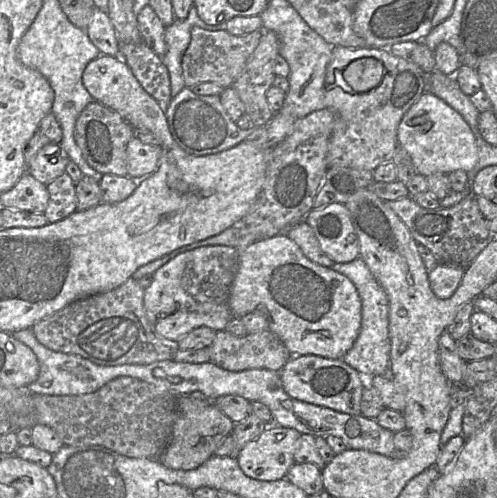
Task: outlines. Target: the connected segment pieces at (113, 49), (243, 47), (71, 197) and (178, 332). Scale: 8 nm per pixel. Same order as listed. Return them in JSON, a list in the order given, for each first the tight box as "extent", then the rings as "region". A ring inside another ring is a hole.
[{"extent":[85,7,119,57],"region":[[[97,7],[93,9],[85,33],[101,54],[119,57],[118,37],[106,11]]]},{"extent":[182,26,263,89],"region":[[[197,26],[192,27],[190,43],[182,57],[184,86],[191,89],[198,83],[214,82],[223,88],[230,87],[246,66],[263,31],[261,28],[246,35],[236,36],[226,30],[209,31]]]},{"extent":[43,172,77,223],"region":[[[65,172],[47,184],[49,200],[43,214],[48,223],[60,221],[77,211],[75,186]]]},{"extent":[144,246,239,342],"region":[[[202,246],[177,255],[157,269],[151,284],[144,289],[144,309],[153,330],[169,342],[177,342],[201,326],[207,326],[215,332],[224,330],[234,317],[229,297],[239,253],[232,246]]]}]

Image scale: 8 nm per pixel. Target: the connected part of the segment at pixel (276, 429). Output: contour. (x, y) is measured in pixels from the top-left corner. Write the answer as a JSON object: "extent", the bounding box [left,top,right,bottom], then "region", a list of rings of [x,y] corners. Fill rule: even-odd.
{"extent":[234,424,300,481],"region":[[[270,424],[234,456],[242,471],[251,478],[262,481],[283,479],[295,464],[294,452],[300,436],[295,429]]]}

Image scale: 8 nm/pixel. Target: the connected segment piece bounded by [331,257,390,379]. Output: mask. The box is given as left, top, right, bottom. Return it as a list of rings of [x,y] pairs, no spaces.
[[[360,257],[348,263],[334,263],[331,268],[353,282],[362,304],[359,335],[352,348],[342,357],[342,360],[366,379],[373,376],[390,377],[389,300],[385,290]]]

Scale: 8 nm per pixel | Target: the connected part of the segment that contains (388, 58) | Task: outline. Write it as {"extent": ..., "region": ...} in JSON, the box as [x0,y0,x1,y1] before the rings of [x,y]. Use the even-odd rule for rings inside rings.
{"extent":[325,46,425,171],"region":[[[334,46],[332,57],[327,67],[325,80],[325,105],[326,108],[336,113],[336,120],[329,138],[327,163],[330,166],[344,166],[361,170],[373,171],[380,164],[393,159],[397,144],[397,128],[403,115],[425,92],[425,74],[422,69],[412,62],[393,55],[387,48],[349,48]],[[373,57],[382,62],[384,75],[378,86],[364,92],[357,93],[342,76],[344,69],[354,60]]]}

